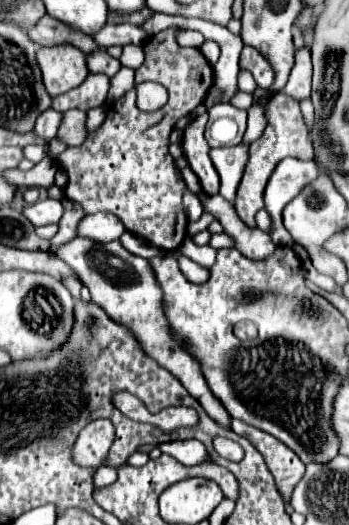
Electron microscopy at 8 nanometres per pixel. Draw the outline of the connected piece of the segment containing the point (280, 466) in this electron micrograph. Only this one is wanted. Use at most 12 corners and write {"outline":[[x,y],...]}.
{"outline":[[238,419],[232,431],[264,455],[288,501],[304,463],[282,441]]}

